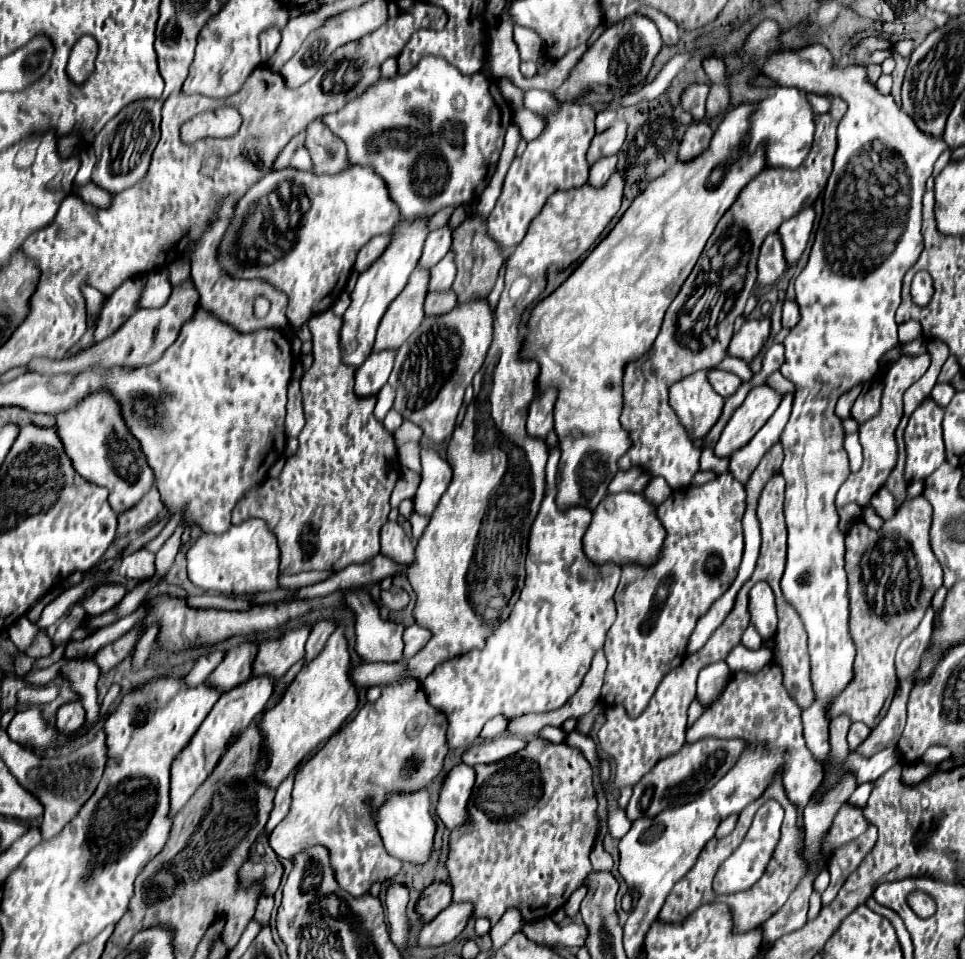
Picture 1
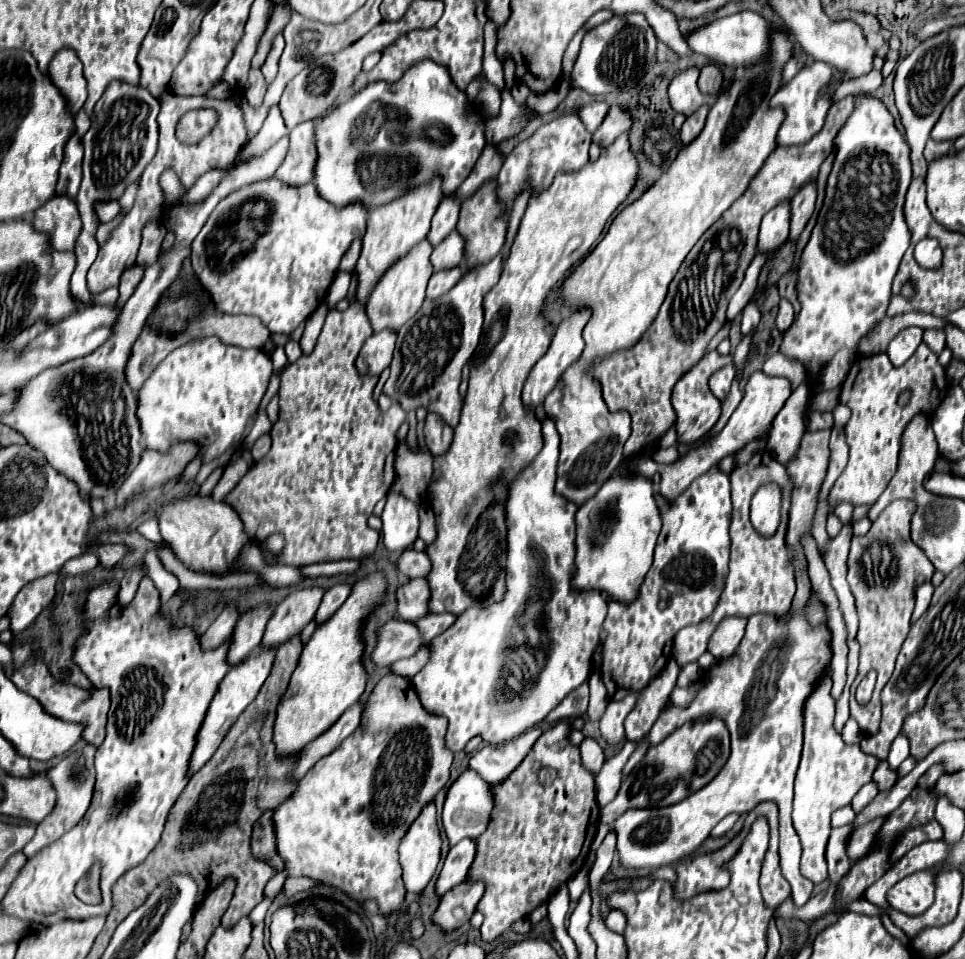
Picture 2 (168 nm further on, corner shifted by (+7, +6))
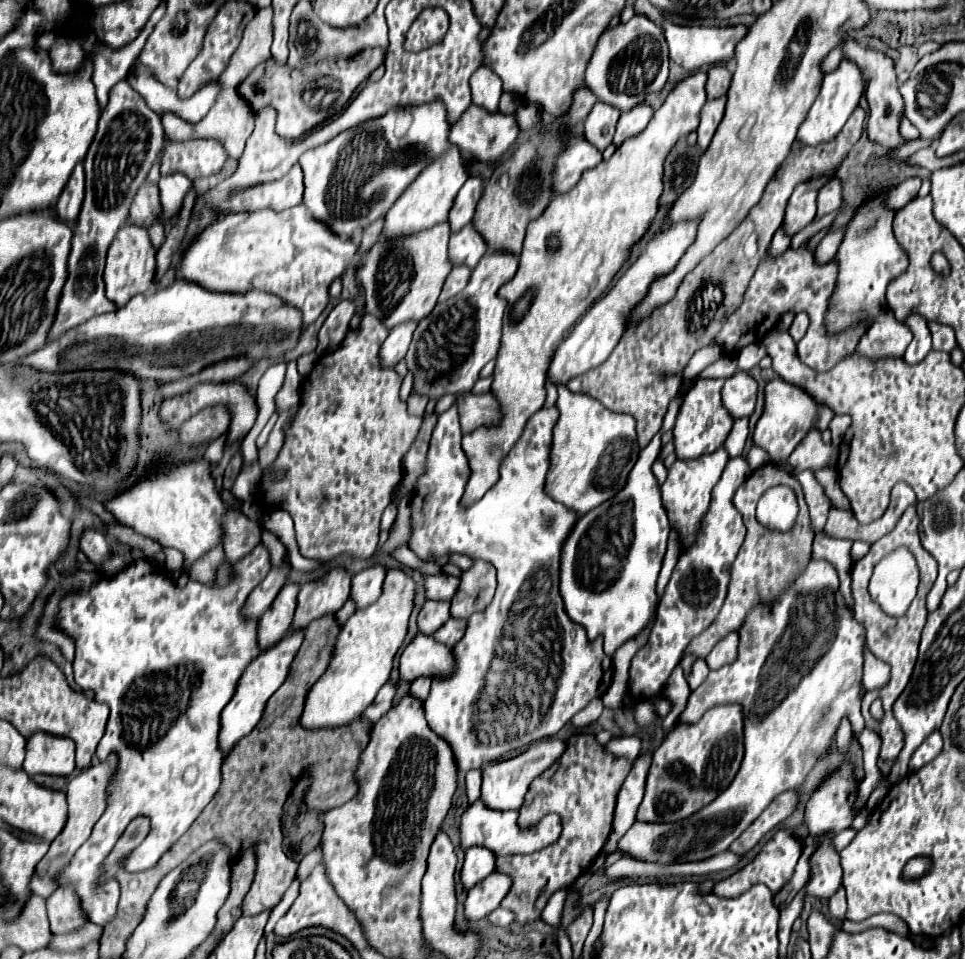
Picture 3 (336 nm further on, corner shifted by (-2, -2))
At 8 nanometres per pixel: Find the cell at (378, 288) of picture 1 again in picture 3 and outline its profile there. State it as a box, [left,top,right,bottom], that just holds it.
[383,147,469,237]

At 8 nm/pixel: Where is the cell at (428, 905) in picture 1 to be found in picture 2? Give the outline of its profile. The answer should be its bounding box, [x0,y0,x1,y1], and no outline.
[436,839,474,897]

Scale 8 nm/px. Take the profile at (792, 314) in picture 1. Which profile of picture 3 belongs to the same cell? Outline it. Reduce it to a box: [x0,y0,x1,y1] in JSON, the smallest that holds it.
[789,313,809,341]

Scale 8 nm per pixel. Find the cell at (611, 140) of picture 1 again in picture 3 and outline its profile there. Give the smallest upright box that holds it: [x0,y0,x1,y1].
[613,103,653,147]

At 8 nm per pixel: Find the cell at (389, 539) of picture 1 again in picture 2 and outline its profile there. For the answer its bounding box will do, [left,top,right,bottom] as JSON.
[396,549,430,579]

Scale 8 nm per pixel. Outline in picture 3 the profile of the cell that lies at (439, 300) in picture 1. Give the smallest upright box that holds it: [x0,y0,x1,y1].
[439,265,471,301]

